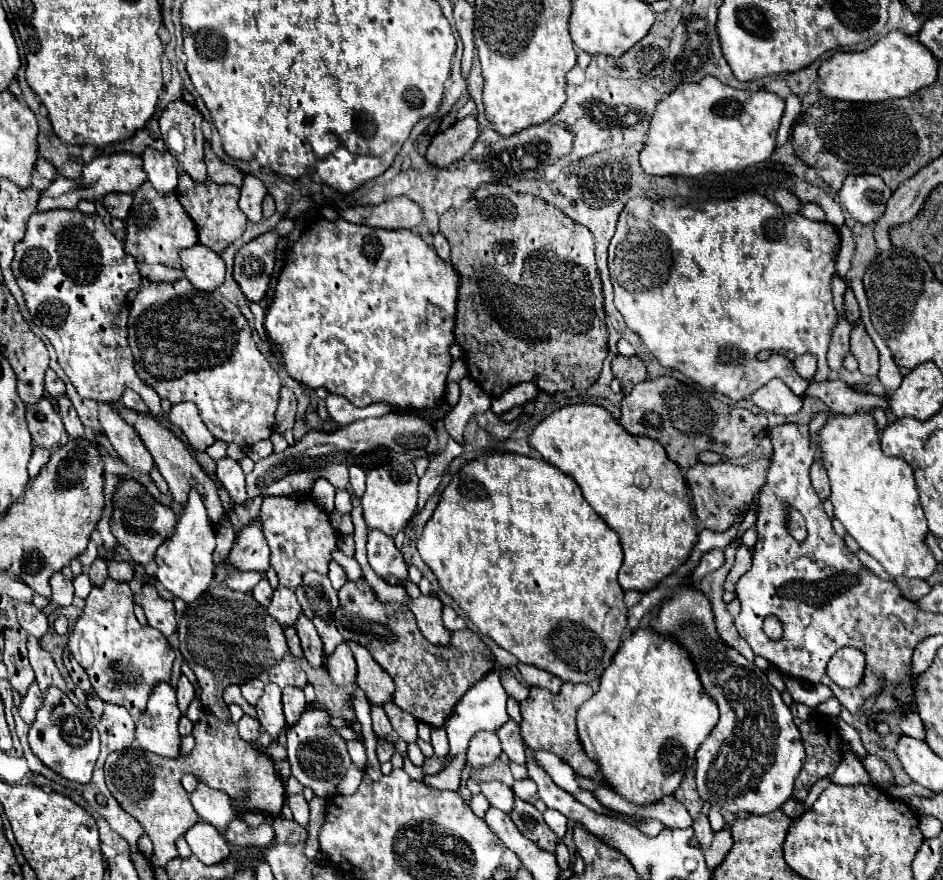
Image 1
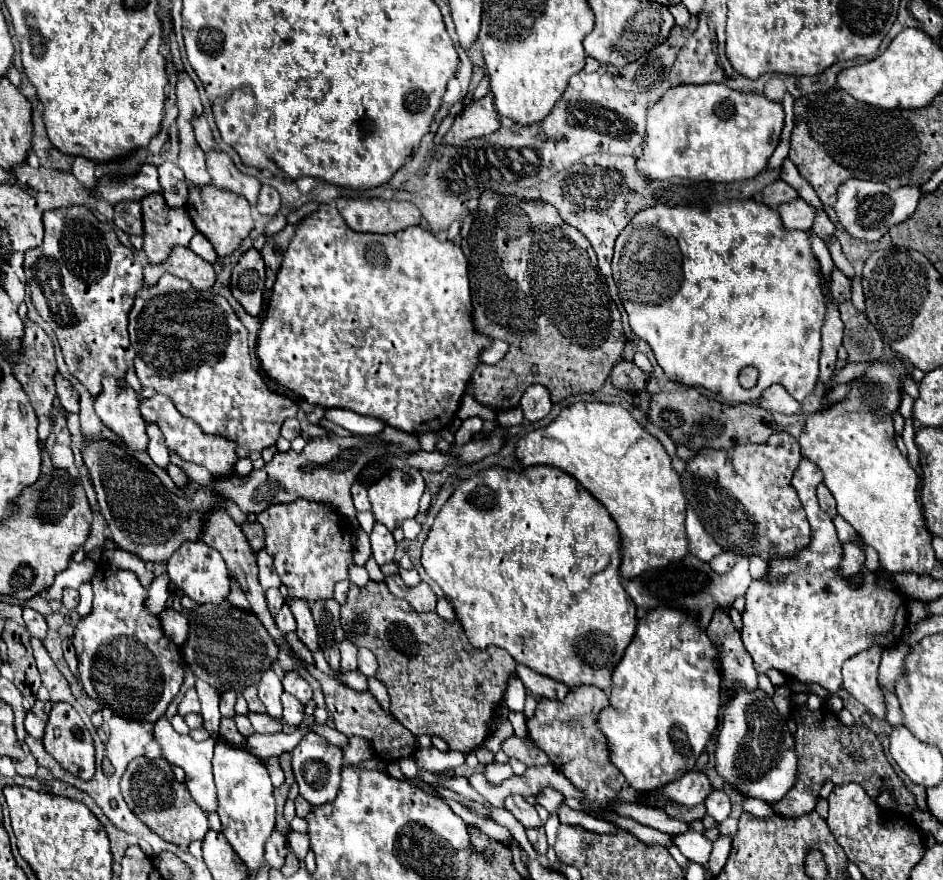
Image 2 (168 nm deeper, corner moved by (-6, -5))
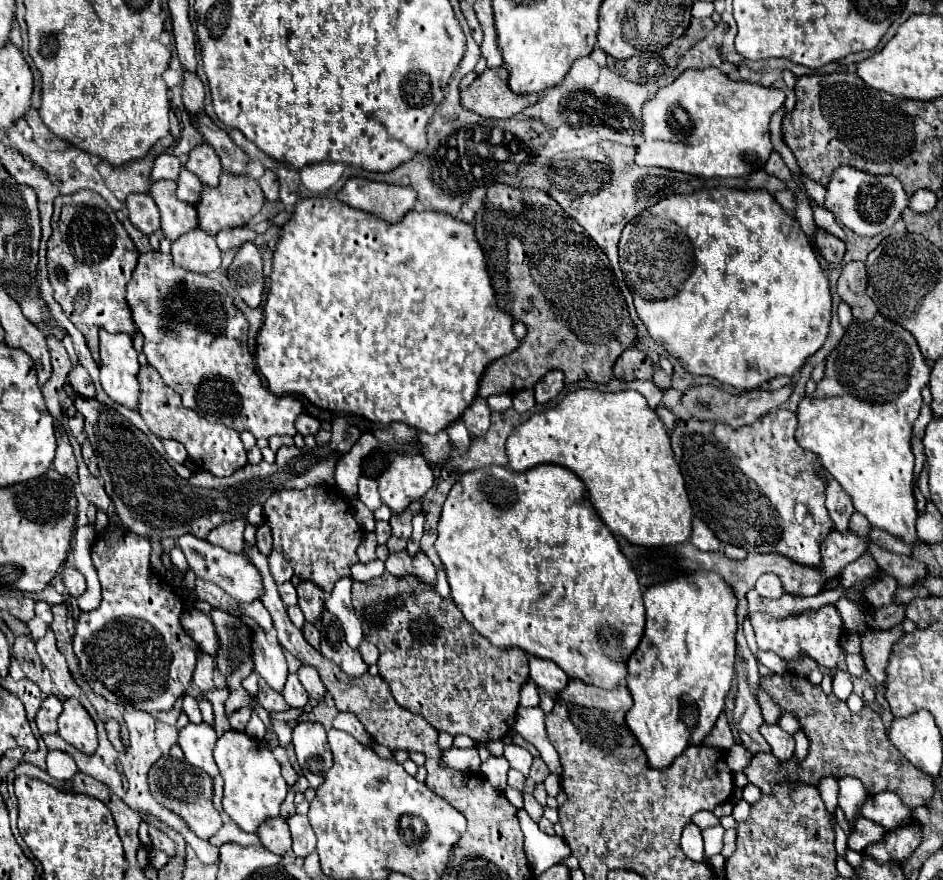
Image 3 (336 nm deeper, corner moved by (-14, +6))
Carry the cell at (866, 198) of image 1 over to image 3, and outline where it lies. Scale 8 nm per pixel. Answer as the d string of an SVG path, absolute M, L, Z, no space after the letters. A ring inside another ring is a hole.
M840 166L832 172L830 182L826 186L826 200L824 208L836 216L836 220L842 222L844 228L852 230L858 236L876 236L884 230L888 230L904 212L908 206L908 196L902 188L902 184L894 176L870 176L866 172L860 172L852 166Z

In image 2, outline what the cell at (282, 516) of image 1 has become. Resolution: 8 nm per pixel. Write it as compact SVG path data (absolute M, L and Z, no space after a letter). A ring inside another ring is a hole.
M306 499L270 505L256 519L266 531L266 551L274 559L274 569L282 583L288 587L288 597L308 603L332 597L334 585L348 577L348 567L354 563L350 525L332 507Z

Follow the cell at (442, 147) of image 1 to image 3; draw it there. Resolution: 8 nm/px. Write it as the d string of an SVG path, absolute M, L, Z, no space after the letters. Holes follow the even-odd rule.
M486 68L468 88L460 92L462 104L486 118L512 118L526 106L532 106L540 94L514 94L508 88L508 70Z

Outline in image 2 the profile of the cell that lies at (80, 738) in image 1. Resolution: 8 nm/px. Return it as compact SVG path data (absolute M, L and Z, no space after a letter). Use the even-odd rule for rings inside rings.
M54 703L50 711L50 719L46 723L46 731L42 737L44 749L74 777L78 779L92 779L96 771L96 759L94 759L94 741L90 731L86 729L84 721L76 713L76 709L70 703Z

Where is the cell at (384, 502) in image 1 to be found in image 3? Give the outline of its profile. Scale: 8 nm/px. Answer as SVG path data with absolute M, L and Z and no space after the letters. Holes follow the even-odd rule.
M396 454L388 470L378 478L378 492L392 512L402 514L410 502L420 500L432 484L434 474L422 454Z

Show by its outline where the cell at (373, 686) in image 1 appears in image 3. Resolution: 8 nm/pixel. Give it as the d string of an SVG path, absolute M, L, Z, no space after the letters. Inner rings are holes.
M364 640L364 642L358 646L358 652L362 654L362 660L364 660L368 666L376 664L376 660L378 660L378 648L376 648L374 644L370 644L368 640Z

